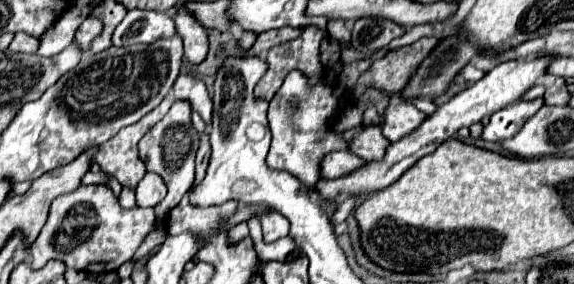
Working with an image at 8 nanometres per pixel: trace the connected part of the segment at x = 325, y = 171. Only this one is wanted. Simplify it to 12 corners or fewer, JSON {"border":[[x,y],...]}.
{"border":[[336,150],[322,158],[324,180],[346,176],[362,160],[350,150]]}

